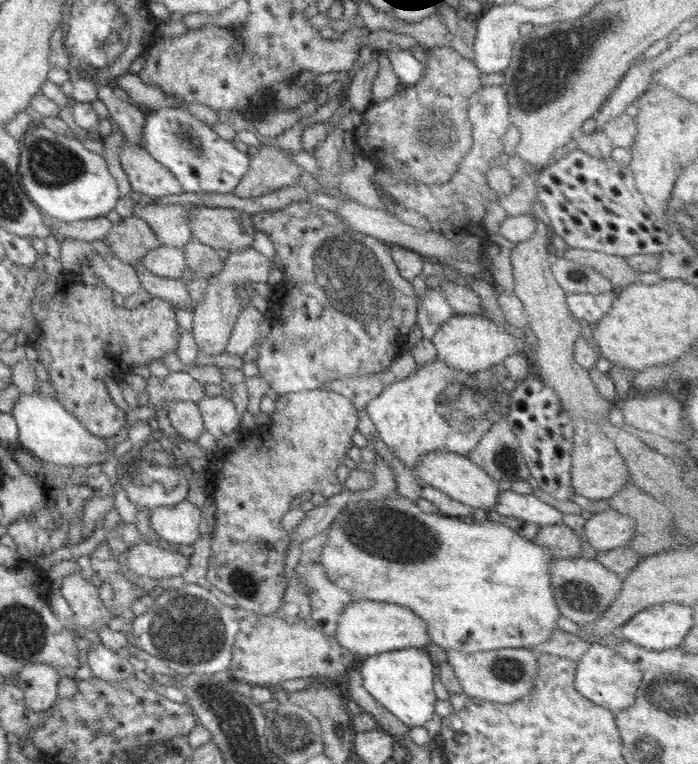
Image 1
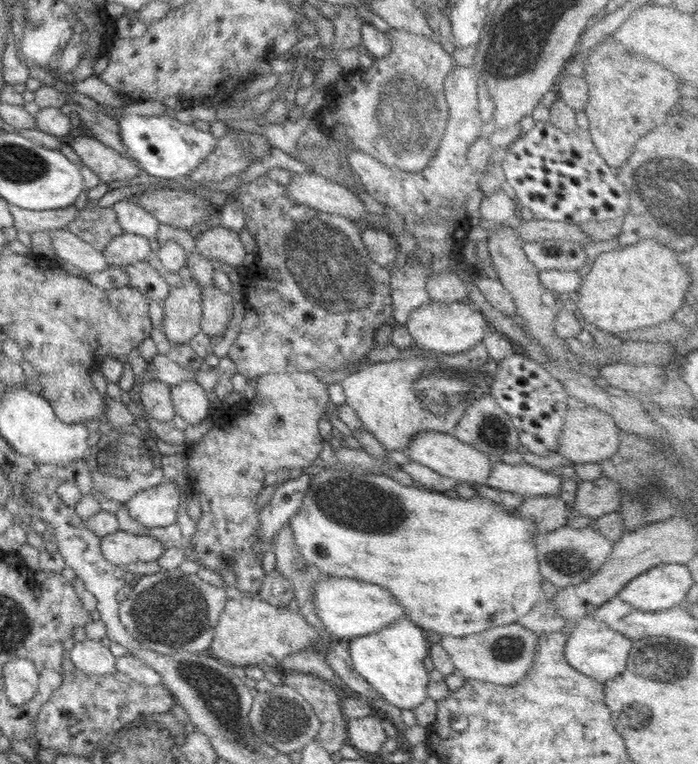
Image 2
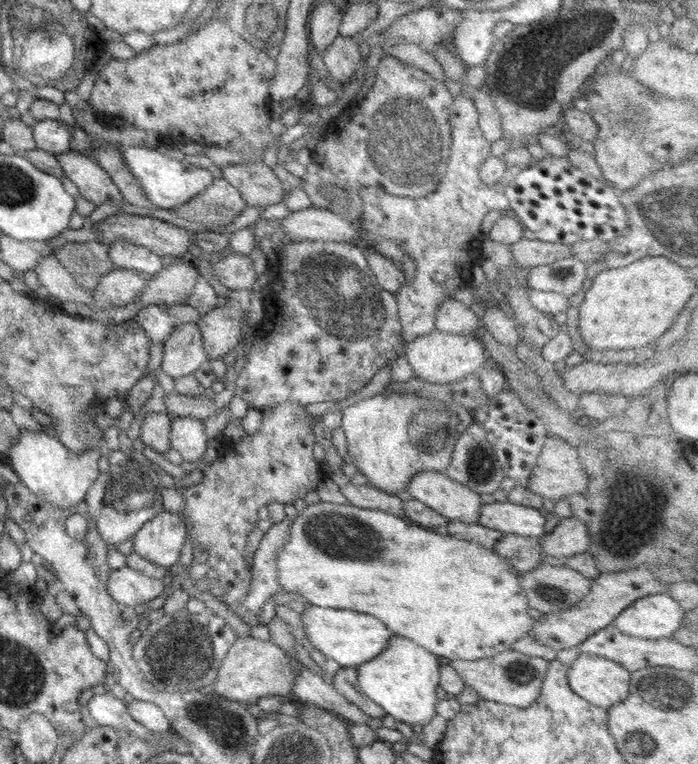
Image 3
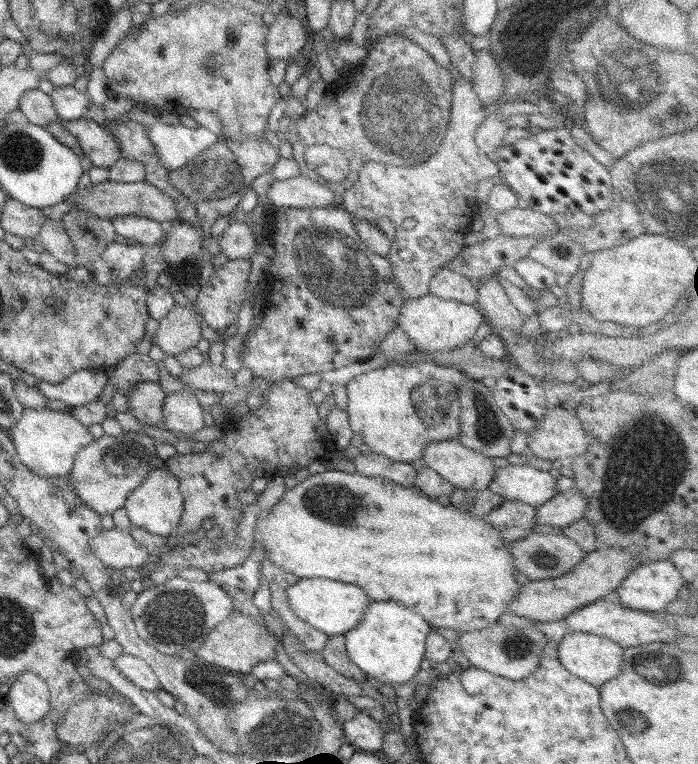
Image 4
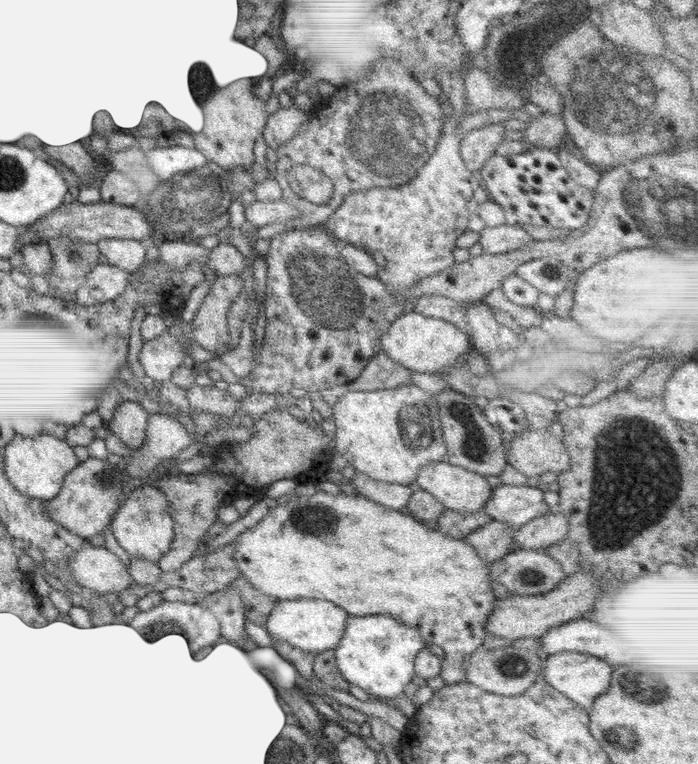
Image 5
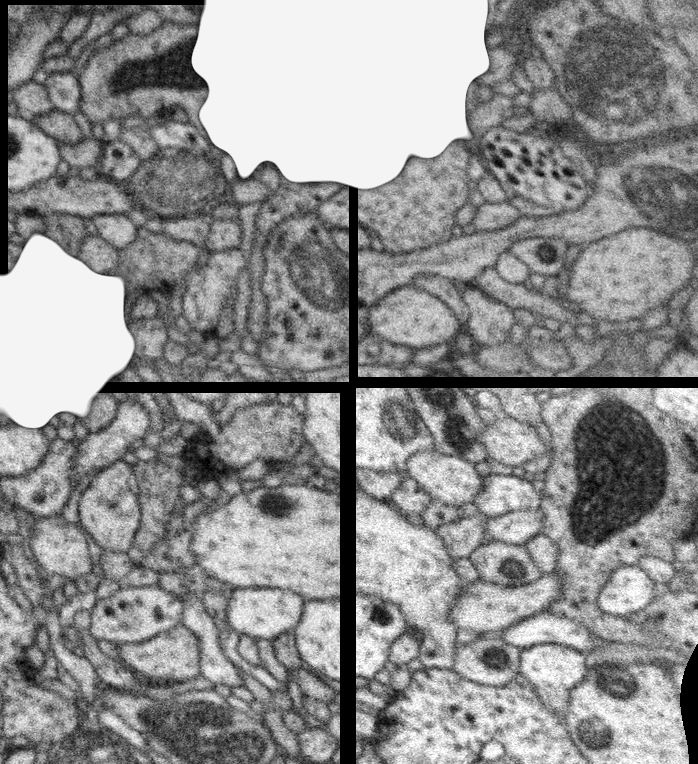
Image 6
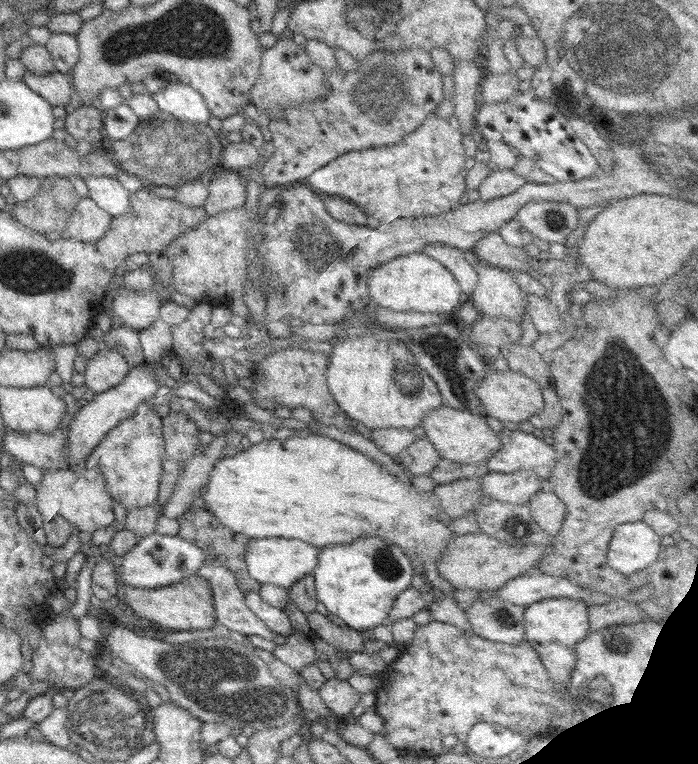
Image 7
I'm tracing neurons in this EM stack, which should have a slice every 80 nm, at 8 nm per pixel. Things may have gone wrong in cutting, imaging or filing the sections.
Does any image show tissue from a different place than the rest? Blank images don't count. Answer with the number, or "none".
none

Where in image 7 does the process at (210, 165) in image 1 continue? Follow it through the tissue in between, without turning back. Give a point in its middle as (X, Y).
(177, 99)

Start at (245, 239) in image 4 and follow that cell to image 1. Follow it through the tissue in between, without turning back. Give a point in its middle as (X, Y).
(214, 320)

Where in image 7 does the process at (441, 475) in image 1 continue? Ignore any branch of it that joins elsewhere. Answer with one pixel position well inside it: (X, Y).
(462, 437)

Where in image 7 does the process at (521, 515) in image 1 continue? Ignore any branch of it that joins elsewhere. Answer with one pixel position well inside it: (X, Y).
(520, 451)

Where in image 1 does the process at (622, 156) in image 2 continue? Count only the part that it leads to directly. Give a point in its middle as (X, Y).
(671, 133)

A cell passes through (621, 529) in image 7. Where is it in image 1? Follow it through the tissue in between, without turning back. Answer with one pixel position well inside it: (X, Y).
(664, 627)

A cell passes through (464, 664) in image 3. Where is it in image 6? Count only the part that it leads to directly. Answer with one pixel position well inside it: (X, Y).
(490, 662)

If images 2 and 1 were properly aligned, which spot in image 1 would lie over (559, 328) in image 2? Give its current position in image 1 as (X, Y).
(577, 353)

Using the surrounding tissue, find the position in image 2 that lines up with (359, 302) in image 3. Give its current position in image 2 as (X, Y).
(349, 276)

